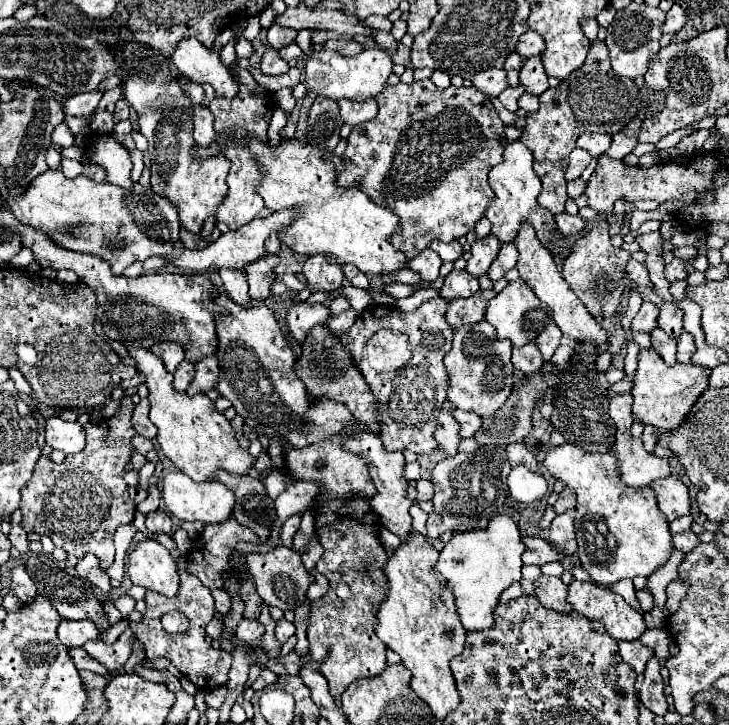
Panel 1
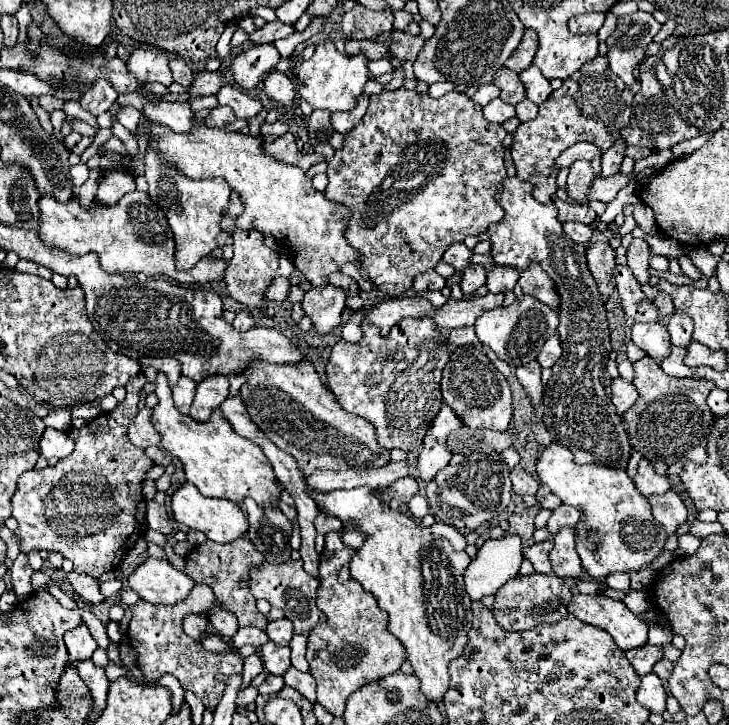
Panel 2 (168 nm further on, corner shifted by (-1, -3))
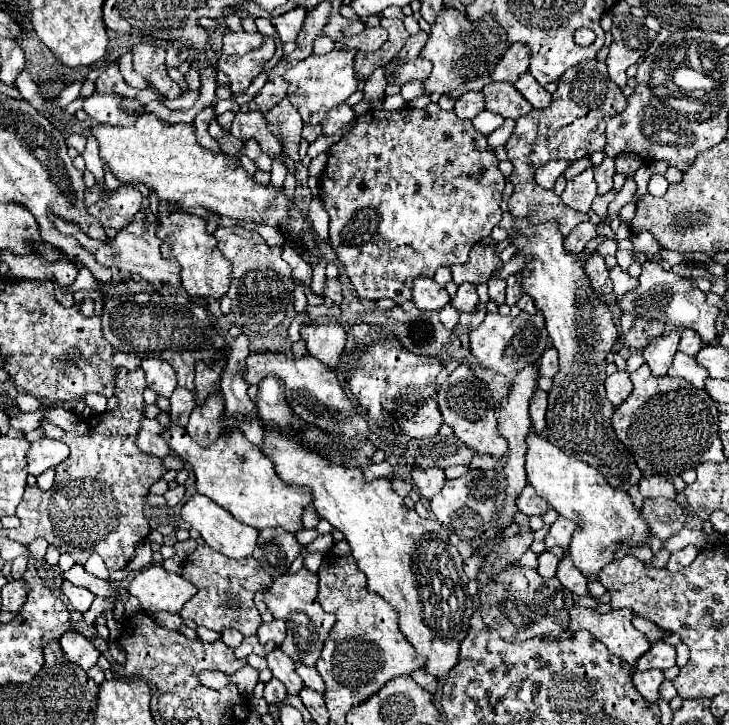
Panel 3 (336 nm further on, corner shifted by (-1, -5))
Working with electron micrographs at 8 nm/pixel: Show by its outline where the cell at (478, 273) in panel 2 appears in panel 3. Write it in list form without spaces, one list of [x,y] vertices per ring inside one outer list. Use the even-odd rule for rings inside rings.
[[[461,284],[457,294],[451,298],[451,304],[457,308],[457,312],[473,312],[477,302],[479,302],[479,296],[473,284]]]

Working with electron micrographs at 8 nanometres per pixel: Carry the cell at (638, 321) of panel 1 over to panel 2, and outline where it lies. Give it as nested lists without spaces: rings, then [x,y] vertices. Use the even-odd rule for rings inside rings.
[[[653,322],[653,324],[635,324],[631,328],[633,332],[633,342],[655,362],[661,362],[669,356],[669,332],[663,324]]]

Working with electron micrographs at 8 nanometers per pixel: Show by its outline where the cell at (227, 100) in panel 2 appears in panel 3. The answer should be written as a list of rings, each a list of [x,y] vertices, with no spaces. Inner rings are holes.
[[[249,110],[249,112],[237,112],[231,134],[239,136],[243,140],[255,138],[263,152],[267,152],[271,158],[281,158],[285,162],[285,156],[277,156],[281,150],[281,144],[277,140],[277,134],[269,130],[269,122],[265,120],[265,114],[261,110]]]

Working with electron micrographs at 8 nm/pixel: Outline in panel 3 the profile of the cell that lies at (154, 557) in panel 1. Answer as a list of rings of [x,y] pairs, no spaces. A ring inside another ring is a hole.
[[[149,566],[139,570],[127,590],[141,602],[143,610],[147,612],[179,612],[197,592],[195,584],[181,578],[179,574],[167,572],[163,566]]]

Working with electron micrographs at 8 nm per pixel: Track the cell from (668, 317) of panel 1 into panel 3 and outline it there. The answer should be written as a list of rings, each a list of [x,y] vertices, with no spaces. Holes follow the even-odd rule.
[[[681,330],[681,342],[679,342],[679,350],[689,354],[689,356],[695,356],[699,350],[701,350],[701,340],[697,338],[697,332],[695,330]]]

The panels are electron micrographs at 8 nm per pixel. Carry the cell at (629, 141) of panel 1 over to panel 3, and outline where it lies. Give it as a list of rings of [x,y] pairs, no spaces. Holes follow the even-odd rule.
[[[605,156],[605,160],[595,166],[595,182],[597,182],[597,190],[599,194],[605,194],[613,188],[613,174],[615,174],[615,160]]]

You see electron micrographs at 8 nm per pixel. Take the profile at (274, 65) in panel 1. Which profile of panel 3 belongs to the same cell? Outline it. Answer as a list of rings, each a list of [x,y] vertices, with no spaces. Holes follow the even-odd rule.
[[[283,96],[281,102],[277,106],[273,106],[265,118],[269,120],[269,128],[279,136],[279,140],[285,146],[285,154],[289,154],[295,162],[299,162],[299,140],[301,140],[301,116],[297,114],[297,110],[291,106],[289,96]]]

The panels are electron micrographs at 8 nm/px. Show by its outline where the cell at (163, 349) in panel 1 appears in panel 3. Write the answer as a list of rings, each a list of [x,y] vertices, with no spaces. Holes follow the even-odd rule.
[[[142,358],[140,365],[147,376],[147,386],[153,388],[157,394],[169,398],[177,388],[177,374],[171,364],[162,358]]]

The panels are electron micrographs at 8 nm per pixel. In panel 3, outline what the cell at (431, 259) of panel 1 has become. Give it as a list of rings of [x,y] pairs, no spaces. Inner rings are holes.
[[[417,278],[413,282],[413,298],[411,302],[421,310],[439,310],[449,302],[447,290],[437,284],[433,278]]]

